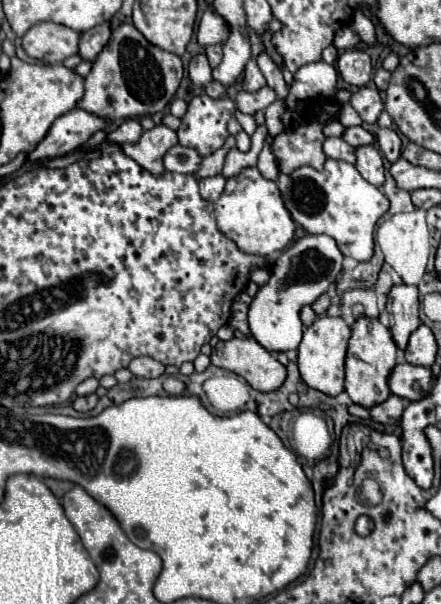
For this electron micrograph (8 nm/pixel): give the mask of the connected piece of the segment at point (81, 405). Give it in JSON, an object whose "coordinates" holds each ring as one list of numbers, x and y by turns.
{"coordinates":[[92,393,92,395,86,395,86,397,76,397,72,405,74,405,76,411,80,411,80,413,88,413,88,411,94,409,96,403,98,403,98,397]]}

